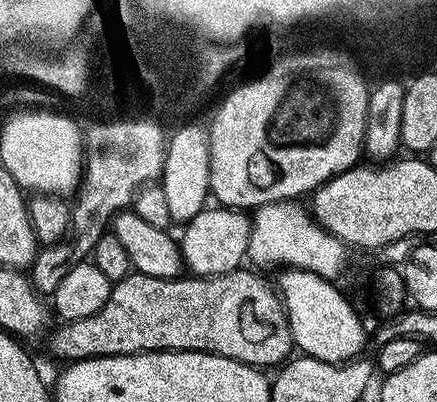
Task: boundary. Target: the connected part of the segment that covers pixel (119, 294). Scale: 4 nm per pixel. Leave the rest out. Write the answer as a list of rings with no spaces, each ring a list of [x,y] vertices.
[[[234,270],[225,272],[222,276],[215,276],[209,279],[189,278],[193,280],[185,280],[186,278],[164,280],[163,278],[155,278],[154,276],[131,274],[127,278],[116,281],[116,283],[110,287],[107,302],[103,302],[103,306],[98,312],[91,314],[87,318],[67,320],[58,323],[58,328],[49,336],[49,352],[53,356],[58,356],[61,362],[89,360],[92,356],[122,356],[123,354],[135,354],[136,352],[164,352],[168,350],[170,352],[213,352],[216,356],[226,356],[232,360],[238,360],[241,364],[251,364],[254,366],[265,366],[261,364],[277,363],[277,365],[280,365],[282,361],[290,355],[288,352],[291,350],[294,351],[295,348],[293,334],[289,329],[289,315],[285,313],[285,305],[282,297],[279,295],[278,289],[274,287],[274,285],[273,289],[259,273],[245,271],[246,270]]]

